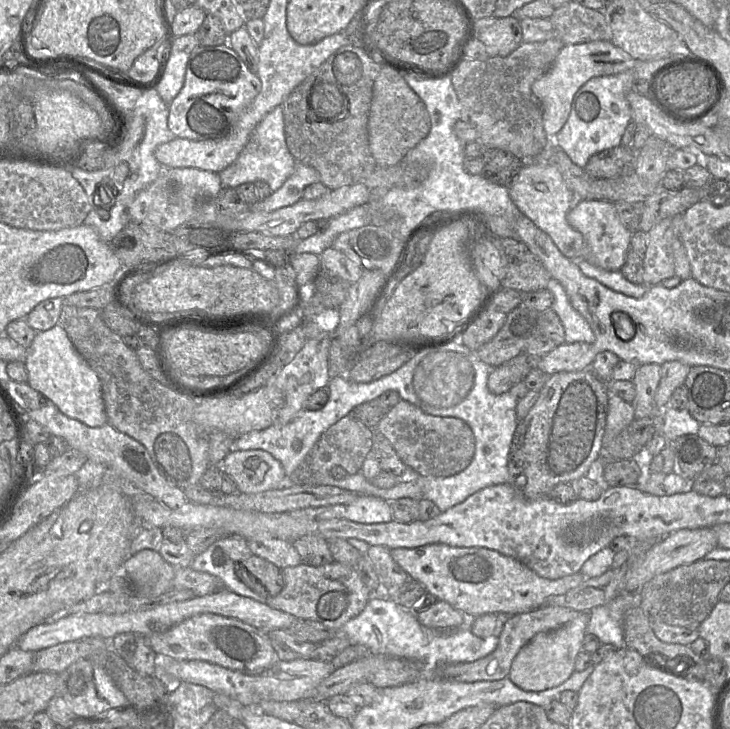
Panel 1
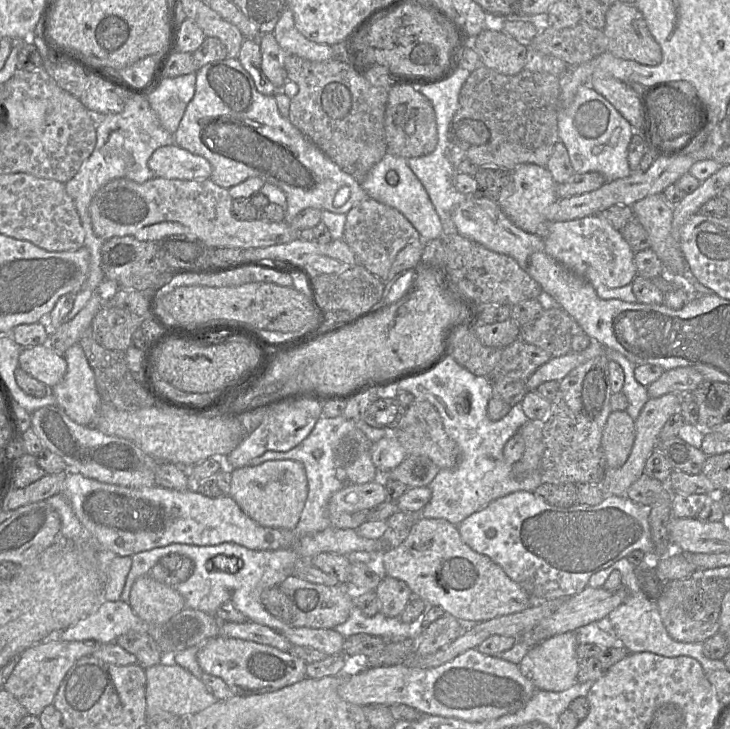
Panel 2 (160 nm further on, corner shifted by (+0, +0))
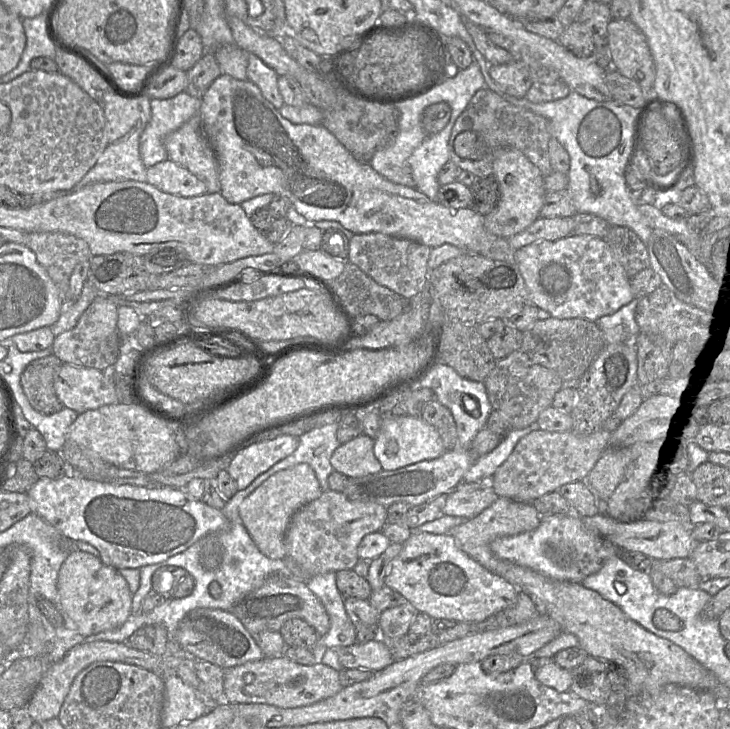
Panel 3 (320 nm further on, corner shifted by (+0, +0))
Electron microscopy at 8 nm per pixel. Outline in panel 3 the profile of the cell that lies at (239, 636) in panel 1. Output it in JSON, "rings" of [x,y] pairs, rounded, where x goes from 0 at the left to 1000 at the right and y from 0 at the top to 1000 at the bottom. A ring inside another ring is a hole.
{"rings":[[[392,900],[338,908],[308,918],[305,927],[305,960],[315,964],[366,966],[382,971],[422,968],[460,953],[470,940],[464,920],[438,908],[410,912]]]}

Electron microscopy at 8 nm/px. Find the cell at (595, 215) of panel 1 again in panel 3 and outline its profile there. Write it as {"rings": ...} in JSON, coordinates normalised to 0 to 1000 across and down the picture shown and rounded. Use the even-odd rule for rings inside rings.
{"rings":[[[782,321],[762,331],[732,332],[705,344],[704,362],[716,380],[722,414],[751,428],[759,436],[816,440],[826,433],[841,431],[870,409],[863,381],[829,329],[822,325]]]}

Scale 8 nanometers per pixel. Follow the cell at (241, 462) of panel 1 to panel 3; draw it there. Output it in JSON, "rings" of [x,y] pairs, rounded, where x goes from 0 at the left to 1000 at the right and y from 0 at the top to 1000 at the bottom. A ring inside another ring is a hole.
{"rings":[[[419,635],[384,645],[366,656],[329,691],[333,719],[355,754],[371,767],[390,767],[390,733],[397,712],[415,693],[442,676],[430,645]]]}

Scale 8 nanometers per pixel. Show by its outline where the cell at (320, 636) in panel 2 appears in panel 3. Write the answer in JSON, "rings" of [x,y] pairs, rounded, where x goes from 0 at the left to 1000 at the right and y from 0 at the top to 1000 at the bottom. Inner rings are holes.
{"rings":[[[515,877],[499,883],[456,890],[473,918],[496,918],[516,922],[536,912],[541,905],[526,878]]]}

